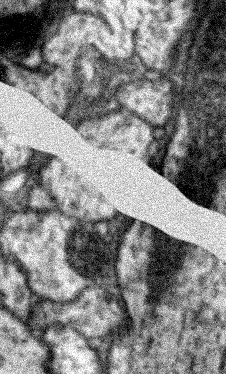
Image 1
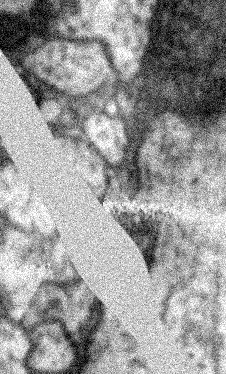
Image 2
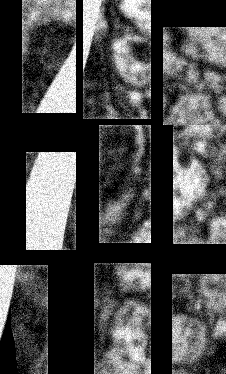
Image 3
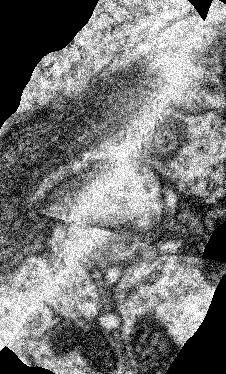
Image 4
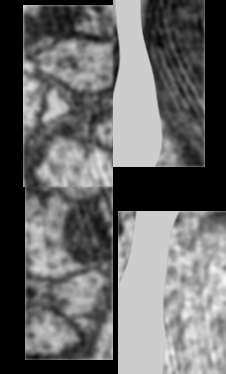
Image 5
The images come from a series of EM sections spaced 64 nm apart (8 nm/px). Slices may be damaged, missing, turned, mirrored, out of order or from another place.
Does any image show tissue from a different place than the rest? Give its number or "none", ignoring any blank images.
none

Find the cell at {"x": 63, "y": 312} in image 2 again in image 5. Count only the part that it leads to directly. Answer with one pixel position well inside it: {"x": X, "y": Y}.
{"x": 76, "y": 295}

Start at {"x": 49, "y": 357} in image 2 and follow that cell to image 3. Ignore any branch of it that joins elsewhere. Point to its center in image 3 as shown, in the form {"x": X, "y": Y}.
{"x": 142, "y": 9}

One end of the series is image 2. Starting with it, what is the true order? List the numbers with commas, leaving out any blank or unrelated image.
2, 5, 1, 4, 3

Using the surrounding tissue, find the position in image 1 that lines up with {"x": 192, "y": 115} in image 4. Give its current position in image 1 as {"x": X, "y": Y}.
{"x": 86, "y": 289}

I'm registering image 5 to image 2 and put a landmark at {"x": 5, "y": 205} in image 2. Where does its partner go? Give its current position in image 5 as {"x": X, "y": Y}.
{"x": 44, "y": 180}

